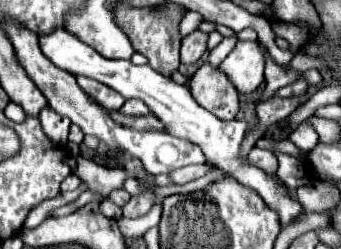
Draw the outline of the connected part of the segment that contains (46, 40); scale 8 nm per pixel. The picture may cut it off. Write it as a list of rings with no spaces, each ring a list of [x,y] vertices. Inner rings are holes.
[[[52,30],[50,34],[40,34],[38,40],[40,40],[42,54],[46,54],[46,58],[50,58],[50,62],[54,62],[54,66],[58,66],[74,76],[94,78],[94,80],[118,90],[126,100],[130,100],[130,98],[144,100],[146,106],[150,108],[150,112],[156,114],[168,126],[170,134],[198,144],[202,148],[202,152],[206,154],[208,162],[222,168],[226,174],[234,176],[240,184],[254,188],[264,198],[264,202],[272,210],[278,212],[282,226],[288,226],[290,222],[294,222],[296,216],[302,212],[302,206],[296,200],[296,196],[292,196],[292,192],[284,184],[280,184],[276,174],[266,174],[260,168],[248,166],[246,158],[238,158],[238,148],[240,148],[244,134],[248,130],[247,122],[242,122],[242,120],[224,122],[224,120],[216,118],[206,108],[196,104],[196,100],[192,98],[190,90],[184,84],[176,84],[172,78],[158,74],[150,66],[134,66],[130,60],[108,60],[66,30]]]

